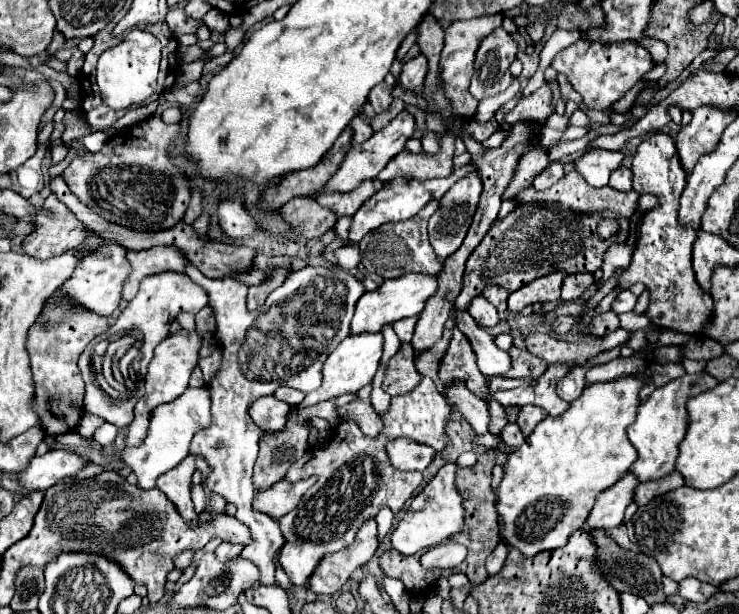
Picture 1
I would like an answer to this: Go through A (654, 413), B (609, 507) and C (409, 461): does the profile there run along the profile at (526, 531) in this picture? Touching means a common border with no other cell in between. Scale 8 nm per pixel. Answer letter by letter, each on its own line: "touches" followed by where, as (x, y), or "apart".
A: touches (629, 439)
B: touches (600, 493)
C: apart

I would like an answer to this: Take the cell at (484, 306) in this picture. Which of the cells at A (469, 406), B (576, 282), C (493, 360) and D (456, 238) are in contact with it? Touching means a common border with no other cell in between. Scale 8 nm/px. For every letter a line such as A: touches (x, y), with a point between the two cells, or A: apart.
A: apart
B: apart
C: touches (474, 319)
D: apart

